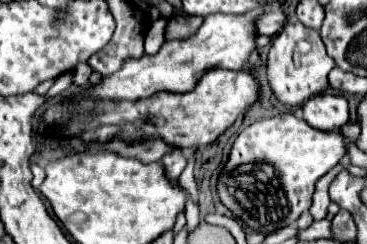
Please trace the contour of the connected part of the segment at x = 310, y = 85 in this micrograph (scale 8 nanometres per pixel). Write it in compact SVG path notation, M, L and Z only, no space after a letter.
M288 22L274 38L268 54L268 80L282 104L296 106L328 88L328 72L334 68L334 60L326 54L320 34L306 28L302 22Z

